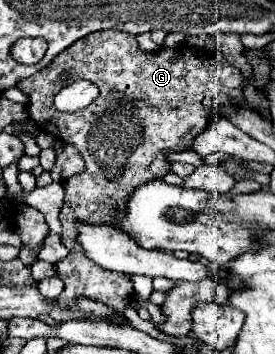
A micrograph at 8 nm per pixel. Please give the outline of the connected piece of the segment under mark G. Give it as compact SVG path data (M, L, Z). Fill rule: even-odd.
M109 29L109 31L91 33L85 39L79 39L67 51L57 55L47 69L31 75L29 79L23 79L17 85L25 95L29 95L27 111L31 115L31 119L43 131L51 133L53 137L75 145L81 151L85 165L87 165L85 173L63 181L65 203L59 213L59 219L63 225L61 243L69 249L69 255L55 265L61 281L65 283L65 291L59 297L61 305L65 305L65 307L75 305L75 301L79 297L87 297L87 299L105 303L115 313L123 313L131 305L131 299L133 299L131 277L107 271L107 269L99 267L95 261L87 259L83 247L79 247L79 241L77 241L79 233L75 231L75 223L101 223L101 225L107 223L107 225L115 227L115 219L111 219L111 211L123 211L123 203L127 203L127 195L131 195L131 191L135 187L149 183L151 179L163 179L171 171L171 163L167 161L167 155L191 149L195 135L199 135L207 129L207 123L211 123L211 115L217 115L219 103L237 101L239 107L253 109L253 105L249 101L245 101L245 97L243 97L241 83L243 83L243 79L241 79L239 69L235 65L231 65L219 51L201 53L199 49L183 43L177 49L165 47L161 51L145 53L139 49L133 35ZM63 71L69 71L67 83L73 83L77 79L87 79L87 81L95 83L99 87L97 101L83 111L75 111L75 113L57 111L53 105L53 97L65 87L65 81L61 79Z

